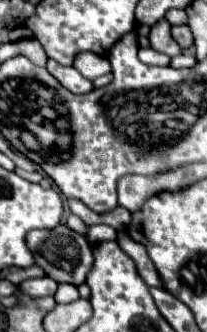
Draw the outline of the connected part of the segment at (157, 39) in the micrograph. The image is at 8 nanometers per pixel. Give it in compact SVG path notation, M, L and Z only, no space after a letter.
M160 19L160 23L156 23L156 27L150 29L148 39L150 39L150 45L160 53L166 53L170 57L182 53L182 49L178 47L178 43L170 35L170 23L166 19Z

